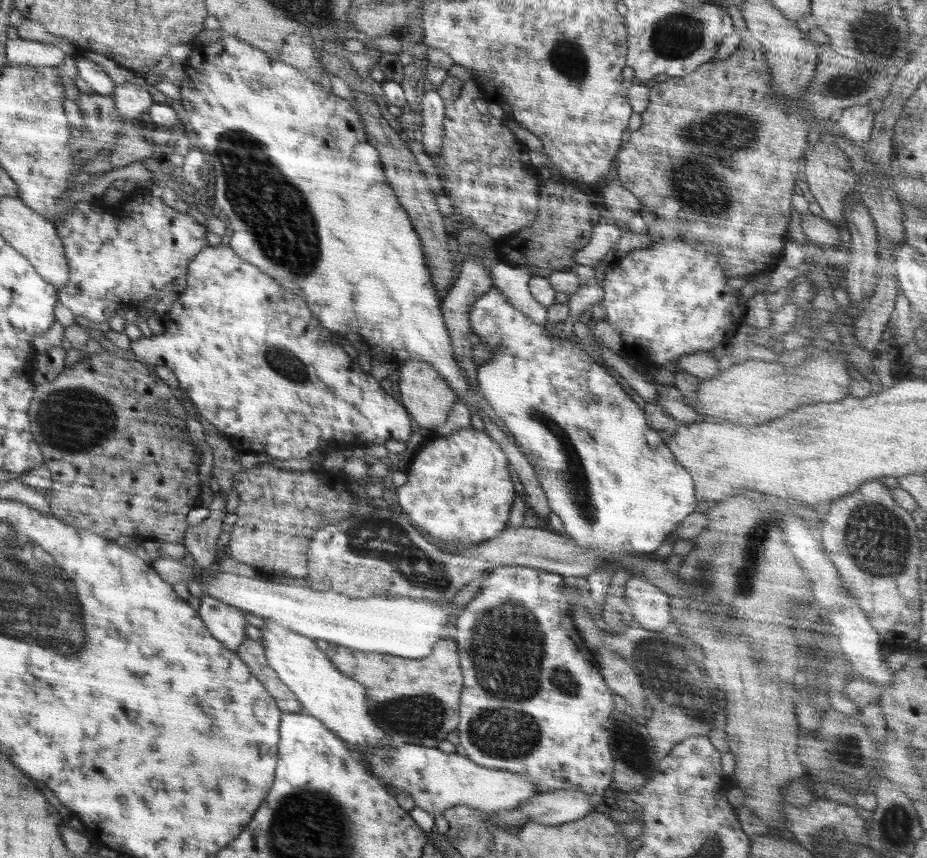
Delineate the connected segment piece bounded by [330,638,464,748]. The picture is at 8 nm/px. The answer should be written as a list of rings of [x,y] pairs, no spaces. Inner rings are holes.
[[[440,640],[430,658],[378,656],[376,652],[372,654],[338,646],[330,661],[342,674],[366,687],[366,696],[370,698],[368,706],[374,712],[376,722],[397,744],[434,748],[447,738],[449,732],[457,730],[464,675],[456,640]]]

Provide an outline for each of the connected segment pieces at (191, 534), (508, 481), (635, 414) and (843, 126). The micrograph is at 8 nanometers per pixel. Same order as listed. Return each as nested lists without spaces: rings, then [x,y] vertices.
[[[214,498],[210,502],[210,514],[200,524],[189,527],[185,532],[182,544],[195,559],[197,568],[213,569],[217,564],[216,550],[219,548],[215,542],[222,532],[226,516],[226,500]]]
[[[471,426],[443,437],[432,437],[408,462],[405,470],[408,480],[396,490],[398,508],[409,516],[412,524],[426,530],[432,538],[440,538],[444,544],[462,550],[492,540],[508,528],[516,490],[504,452],[486,432]]]
[[[491,288],[488,292],[478,296],[470,308],[470,325],[472,333],[480,336],[480,342],[491,347],[492,358],[480,366],[477,366],[476,383],[480,391],[490,403],[490,408],[496,411],[496,415],[502,419],[502,423],[510,429],[514,435],[518,448],[522,454],[526,451],[526,460],[536,473],[536,478],[546,495],[550,510],[560,517],[563,522],[566,534],[572,537],[578,548],[594,549],[598,551],[602,559],[606,561],[623,561],[632,553],[654,553],[664,540],[677,528],[677,526],[696,510],[696,495],[694,495],[694,481],[690,473],[668,448],[668,445],[662,441],[658,432],[646,424],[646,416],[643,409],[638,407],[628,394],[624,392],[614,376],[610,375],[604,367],[601,367],[587,352],[570,343],[568,339],[557,339],[552,337],[544,328],[544,324],[536,324],[530,320],[523,312],[514,308],[506,300],[506,296]]]
[[[868,105],[852,106],[844,109],[837,115],[837,126],[843,136],[846,136],[855,144],[866,147],[874,129],[876,114]]]

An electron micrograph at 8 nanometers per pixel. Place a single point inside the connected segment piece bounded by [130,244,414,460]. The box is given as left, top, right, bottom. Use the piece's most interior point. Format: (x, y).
(227, 339)

